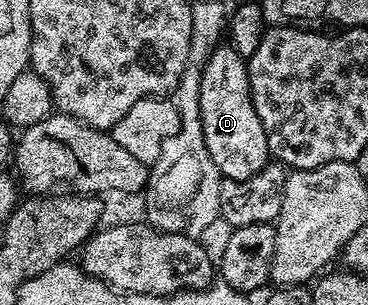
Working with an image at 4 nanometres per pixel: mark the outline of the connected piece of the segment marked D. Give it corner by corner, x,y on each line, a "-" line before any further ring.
229,44
217,45
202,67
200,116
208,156
212,156
223,179
243,182
256,176
256,172
263,170
271,161
264,124
260,124
260,116
256,116
256,108
252,104
247,59
241,58

